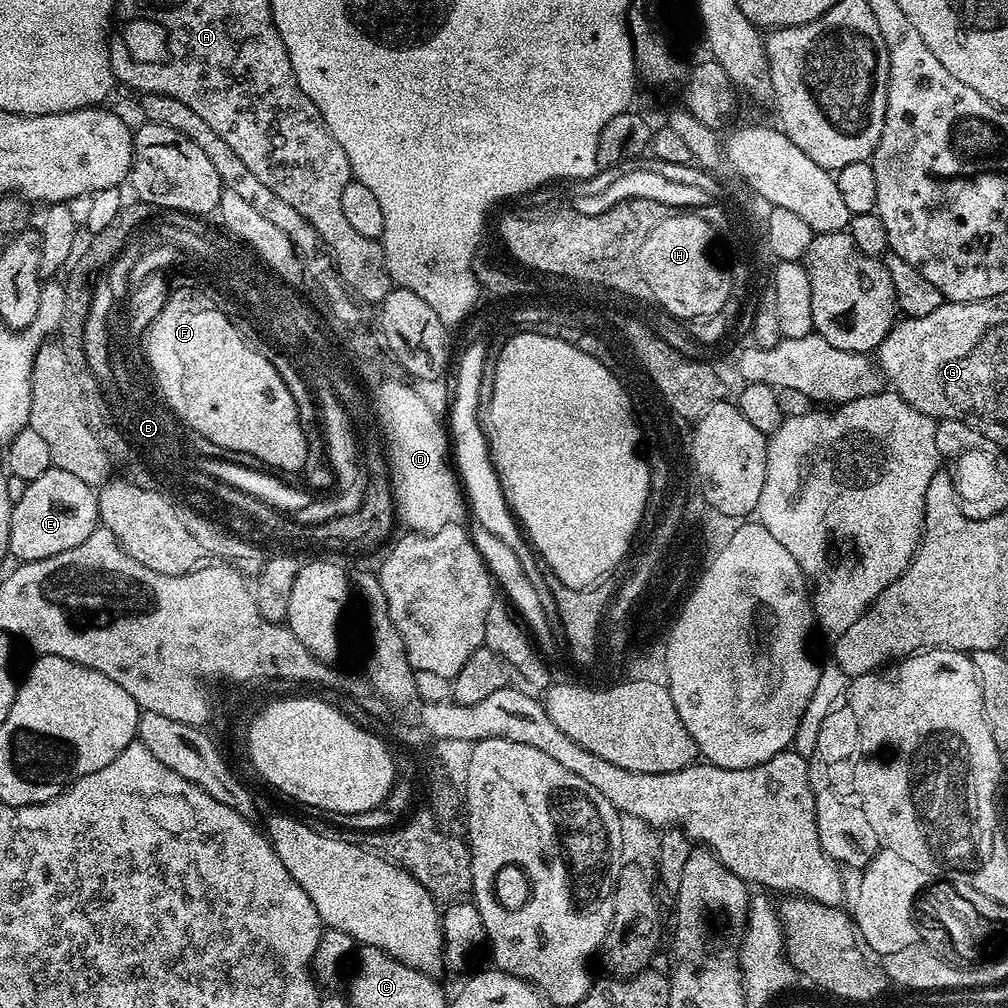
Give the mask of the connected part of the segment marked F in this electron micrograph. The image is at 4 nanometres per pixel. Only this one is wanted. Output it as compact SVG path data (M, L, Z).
M179 300L178 303L171 304L170 310L161 309L158 322L150 328L151 334L151 371L156 374L160 372L158 382L166 394L166 402L172 415L185 429L188 427L188 430L200 435L204 442L210 442L216 448L253 456L254 459L261 460L256 462L277 473L303 473L308 443L306 434L302 434L298 406L295 405L290 390L283 387L274 374L270 374L267 362L260 360L260 355L252 352L236 336L236 332L228 328L228 320L223 320L220 313L210 310L205 304L199 304L197 300Z

